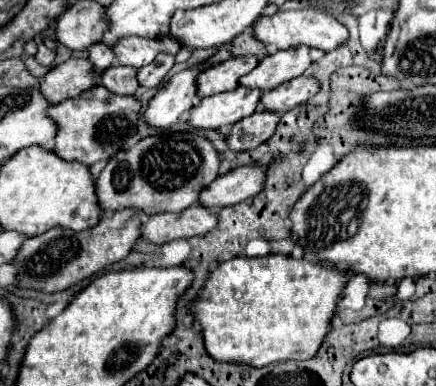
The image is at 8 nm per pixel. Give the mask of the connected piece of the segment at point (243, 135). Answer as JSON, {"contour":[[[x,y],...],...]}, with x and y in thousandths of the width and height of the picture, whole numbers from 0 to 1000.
{"contour":[[[587,282],[573,303],[560,303],[532,324],[532,334],[514,350],[528,391],[569,391],[583,386],[624,355],[642,303],[633,293],[615,293],[601,282]]]}

